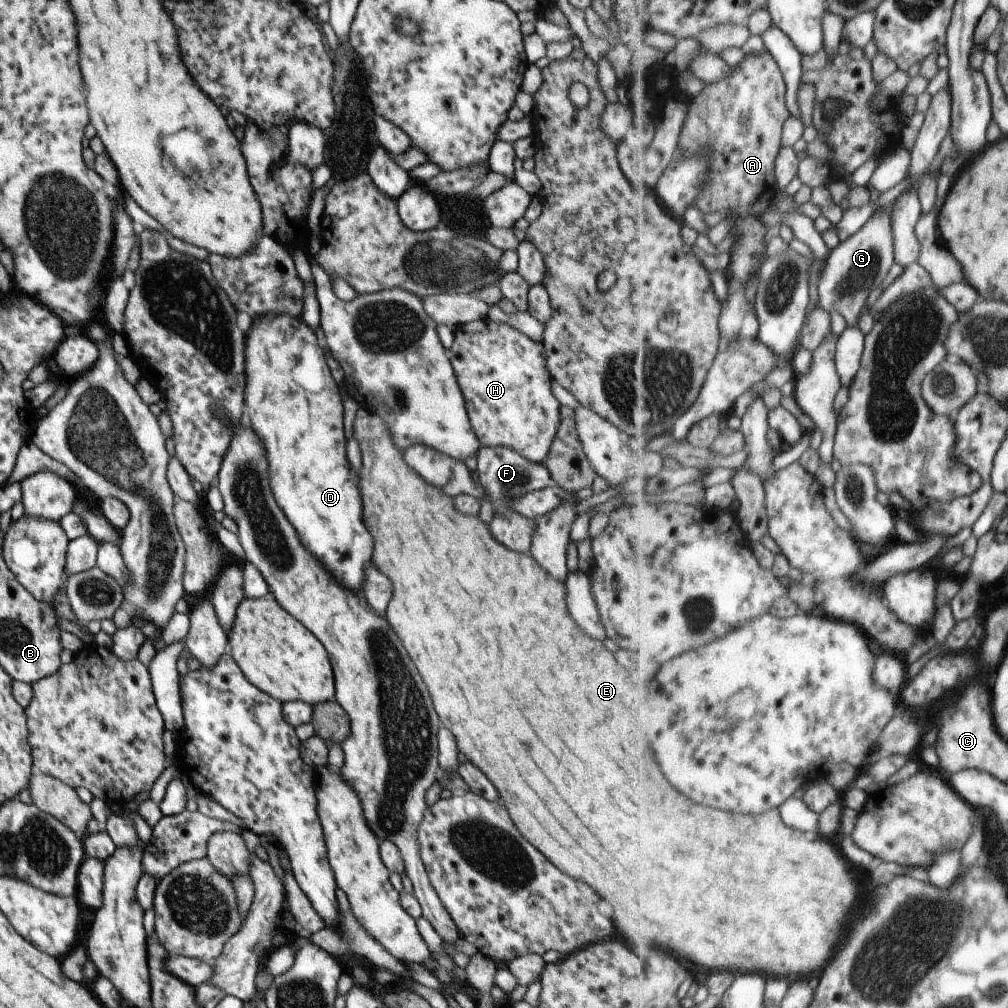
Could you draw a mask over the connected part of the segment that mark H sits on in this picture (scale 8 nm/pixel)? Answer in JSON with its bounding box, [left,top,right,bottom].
[449,318,560,463]

